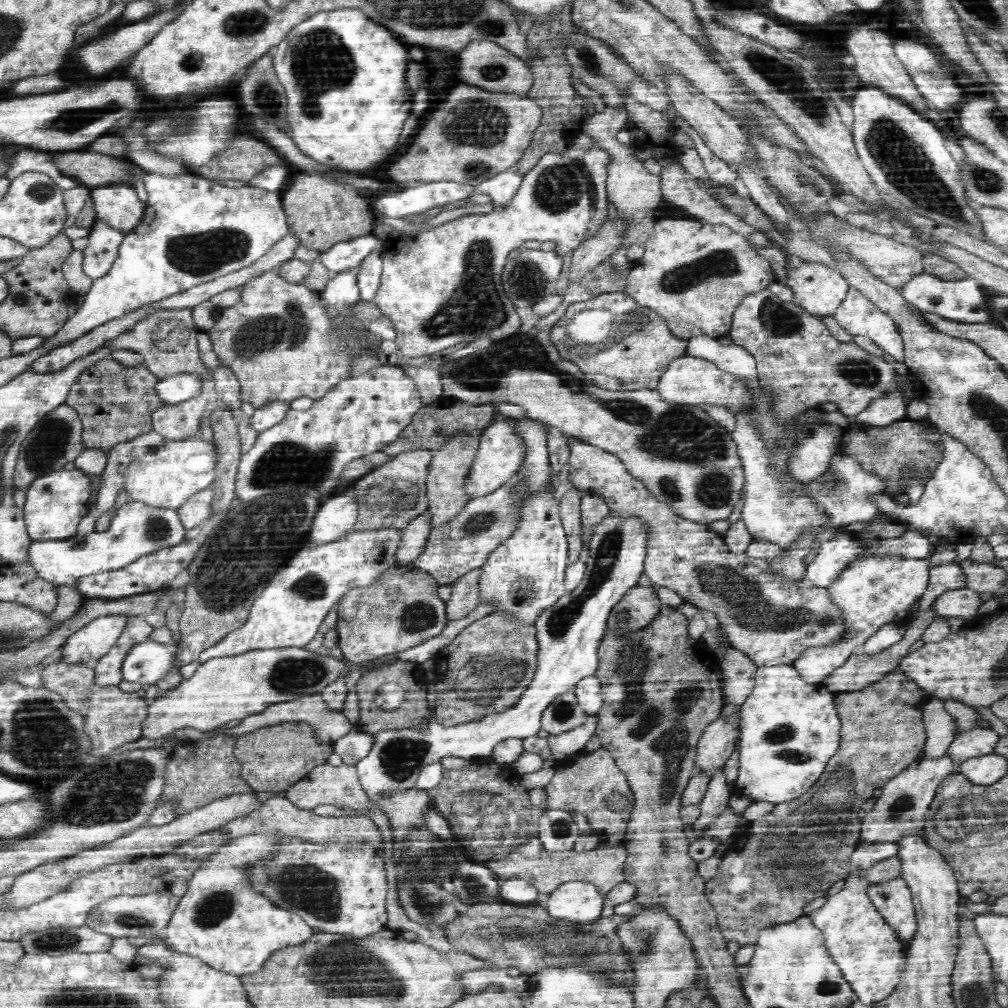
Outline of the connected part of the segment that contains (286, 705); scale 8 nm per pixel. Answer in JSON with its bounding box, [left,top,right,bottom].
[233,694,355,745]

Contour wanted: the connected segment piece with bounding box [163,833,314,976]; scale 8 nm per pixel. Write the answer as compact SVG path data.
M251 833L227 841L215 853L202 859L202 866L194 872L188 884L188 892L179 900L178 907L165 928L163 936L169 942L169 948L176 953L188 953L198 957L204 964L230 974L252 974L274 955L276 950L288 946L297 946L309 940L312 927L290 910L275 906L264 895L252 891L247 870L258 861L269 859L277 853L277 842L280 836L268 836L265 833Z

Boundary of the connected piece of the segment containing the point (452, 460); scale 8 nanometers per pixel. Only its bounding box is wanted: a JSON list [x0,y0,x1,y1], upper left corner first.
[427,433,481,528]

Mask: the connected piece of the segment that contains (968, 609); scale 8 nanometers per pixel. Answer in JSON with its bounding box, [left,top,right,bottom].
[931,587,986,620]

